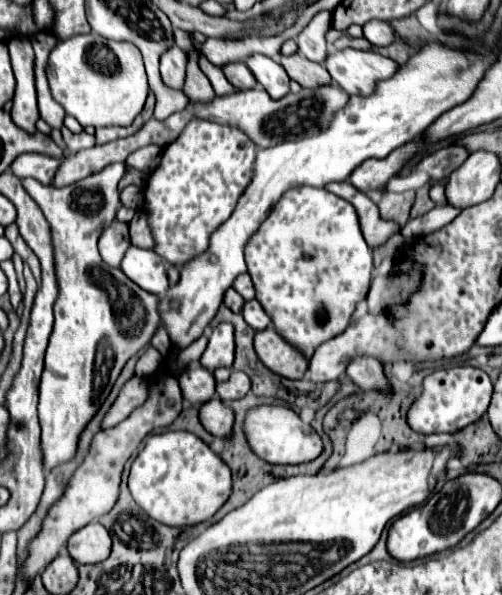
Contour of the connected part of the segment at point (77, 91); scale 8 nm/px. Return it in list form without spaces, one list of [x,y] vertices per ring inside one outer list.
[[[81,34],[61,40],[47,64],[53,98],[75,116],[81,126],[129,126],[143,110],[149,94],[143,58],[131,42],[105,40],[99,34]]]

